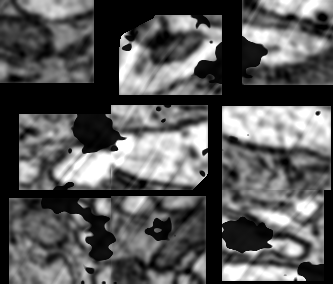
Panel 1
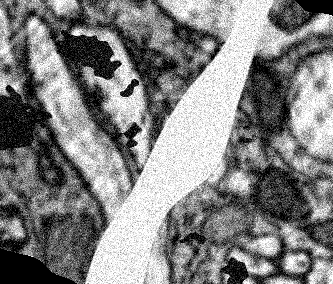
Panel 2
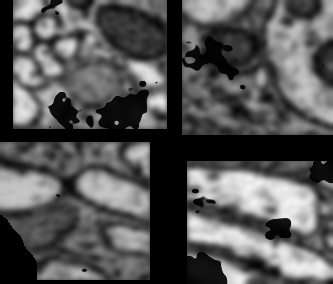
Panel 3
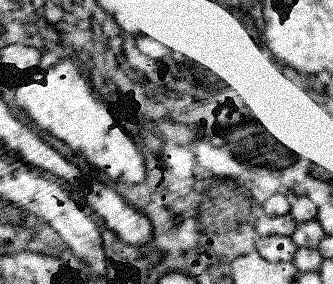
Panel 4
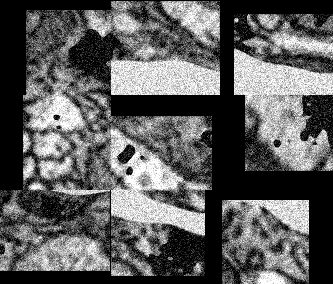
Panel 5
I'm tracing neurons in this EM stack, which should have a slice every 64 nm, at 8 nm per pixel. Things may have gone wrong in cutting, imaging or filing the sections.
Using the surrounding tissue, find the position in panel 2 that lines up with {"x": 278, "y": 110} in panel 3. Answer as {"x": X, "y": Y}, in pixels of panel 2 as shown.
{"x": 172, "y": 31}

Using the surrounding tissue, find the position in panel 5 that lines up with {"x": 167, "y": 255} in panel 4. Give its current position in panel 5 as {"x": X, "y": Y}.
{"x": 36, "y": 41}

